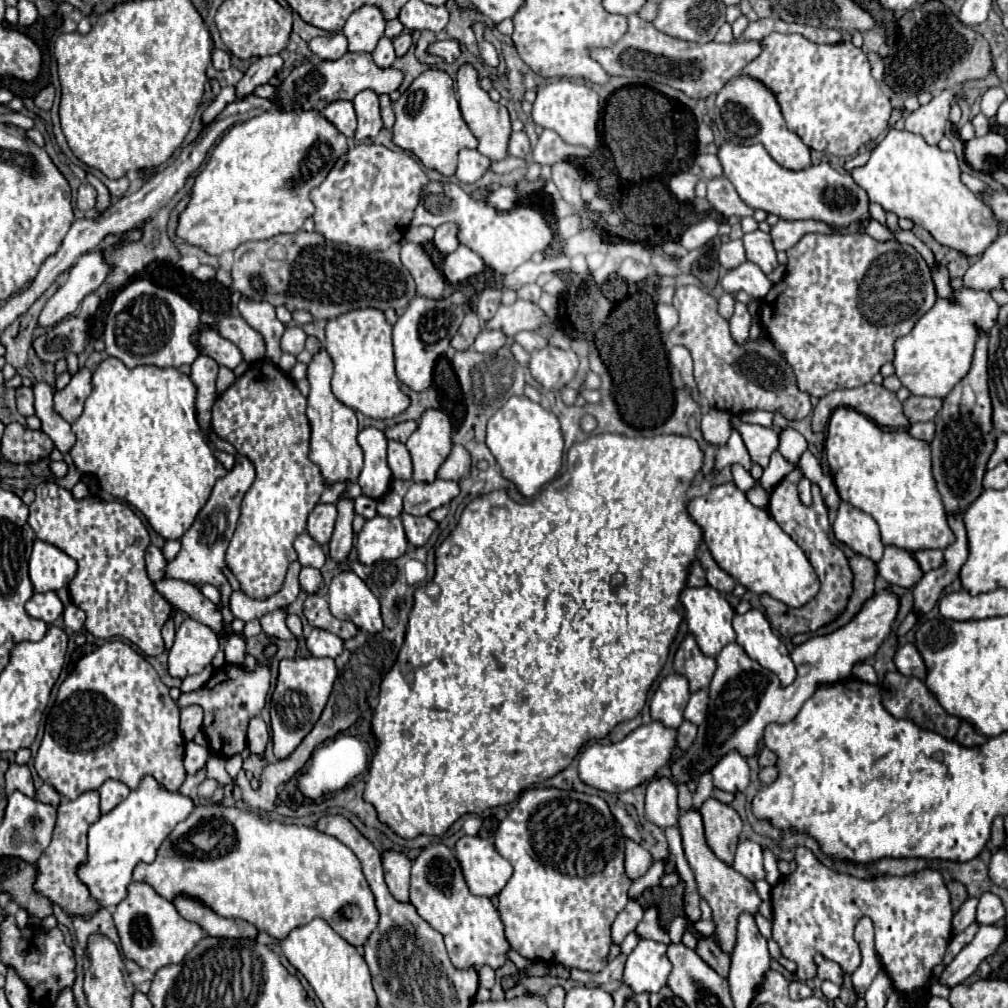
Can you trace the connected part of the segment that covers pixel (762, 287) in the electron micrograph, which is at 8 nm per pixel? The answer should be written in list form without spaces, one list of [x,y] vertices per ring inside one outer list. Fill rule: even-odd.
[[[746,261],[746,263],[730,269],[722,277],[722,287],[724,287],[724,291],[730,291],[730,293],[746,291],[752,299],[762,299],[768,293],[768,289],[772,287],[772,283],[762,273],[762,269],[758,269],[758,265],[754,265],[752,261]]]

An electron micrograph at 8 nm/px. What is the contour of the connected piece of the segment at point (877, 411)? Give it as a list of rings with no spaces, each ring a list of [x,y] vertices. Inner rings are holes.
[[[866,383],[862,387],[856,387],[856,389],[838,389],[838,391],[832,391],[828,393],[826,397],[822,397],[818,401],[818,405],[814,407],[814,413],[812,413],[812,431],[814,433],[822,433],[828,425],[828,419],[832,415],[832,411],[836,407],[850,407],[862,415],[866,415],[870,421],[874,421],[880,429],[886,429],[886,431],[894,431],[894,429],[910,429],[910,419],[906,417],[904,413],[904,407],[900,403],[900,399],[896,397],[894,391],[886,389],[884,385],[876,385],[876,383]]]

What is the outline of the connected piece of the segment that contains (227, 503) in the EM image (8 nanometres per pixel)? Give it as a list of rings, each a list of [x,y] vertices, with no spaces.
[[[236,455],[236,463],[234,467],[216,481],[214,489],[212,489],[212,495],[208,499],[208,503],[200,509],[194,525],[184,533],[184,537],[180,539],[182,543],[182,549],[178,553],[178,557],[174,561],[168,563],[166,567],[166,575],[168,577],[174,577],[174,579],[182,579],[182,581],[188,581],[188,583],[194,583],[194,585],[204,585],[204,583],[212,583],[214,587],[218,587],[221,594],[221,602],[224,603],[224,609],[222,610],[223,620],[226,624],[226,632],[231,632],[231,623],[234,620],[234,616],[228,607],[228,599],[230,593],[232,593],[232,587],[228,585],[224,573],[222,573],[222,567],[224,567],[224,553],[228,549],[228,543],[234,535],[234,529],[236,529],[236,521],[240,517],[240,503],[242,503],[242,497],[246,495],[246,491],[250,489],[254,481],[254,465],[248,457],[244,455]]]

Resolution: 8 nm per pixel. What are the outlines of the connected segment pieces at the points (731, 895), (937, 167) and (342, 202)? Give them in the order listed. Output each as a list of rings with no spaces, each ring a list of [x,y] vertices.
[[[690,807],[690,809],[682,811],[682,815],[678,817],[678,829],[682,835],[686,859],[690,863],[690,869],[694,871],[694,877],[698,883],[698,893],[710,903],[710,907],[714,911],[712,919],[716,923],[716,937],[720,939],[720,947],[726,949],[728,953],[732,953],[732,947],[736,943],[738,915],[740,913],[758,913],[758,905],[762,899],[758,897],[752,881],[748,881],[744,875],[736,873],[726,863],[718,861],[718,857],[710,851],[710,847],[706,845],[706,839],[704,839],[704,825],[702,825],[702,817],[700,817],[698,809]]]
[[[890,129],[870,155],[868,163],[852,171],[872,203],[882,205],[898,217],[922,225],[940,245],[966,257],[982,255],[998,237],[1000,223],[994,211],[960,181],[960,167],[954,153],[928,145],[922,137]]]
[[[374,143],[350,147],[346,157],[340,157],[328,177],[310,193],[316,205],[312,215],[316,231],[328,241],[362,249],[388,249],[404,237],[414,205],[422,199],[422,185],[426,181],[428,177],[418,161],[402,151],[390,151]]]

